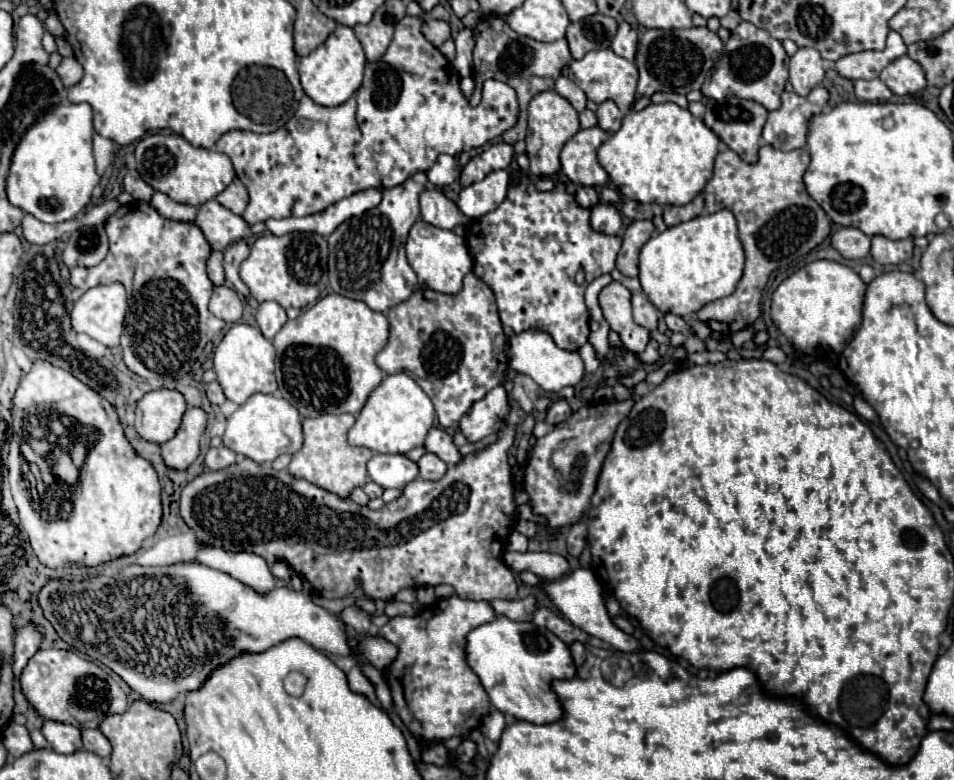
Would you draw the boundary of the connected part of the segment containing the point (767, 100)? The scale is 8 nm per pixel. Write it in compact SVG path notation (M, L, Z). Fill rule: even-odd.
M743 21L735 31L731 31L731 39L723 45L723 53L715 65L715 71L701 87L701 93L709 99L751 99L761 103L767 111L773 111L781 107L781 93L789 79L787 65L789 55L785 53L783 43L771 37L767 31L757 29L753 23Z

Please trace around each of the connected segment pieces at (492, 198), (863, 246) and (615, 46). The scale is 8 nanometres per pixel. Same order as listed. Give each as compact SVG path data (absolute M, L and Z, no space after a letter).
M493 171L483 181L465 187L459 193L457 207L471 219L483 217L505 201L507 187L509 187L509 171Z
M841 227L831 235L831 245L845 259L863 259L869 255L871 239L855 227Z
M625 21L619 23L619 29L617 29L617 35L615 35L613 43L611 43L611 49L613 49L617 55L621 55L621 57L625 57L625 59L629 59L629 61L635 59L637 33L631 29L629 23L625 23Z

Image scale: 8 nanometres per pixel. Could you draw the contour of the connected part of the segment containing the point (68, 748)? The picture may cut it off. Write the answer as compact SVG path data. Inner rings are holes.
M47 719L41 727L41 733L57 753L75 753L81 749L81 731L69 723Z

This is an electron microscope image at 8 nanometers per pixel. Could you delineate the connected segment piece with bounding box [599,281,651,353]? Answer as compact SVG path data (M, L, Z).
M613 281L599 293L599 305L603 309L605 319L611 325L611 331L615 331L621 337L623 345L633 353L643 353L651 333L647 329L641 329L633 321L631 291L619 281Z

